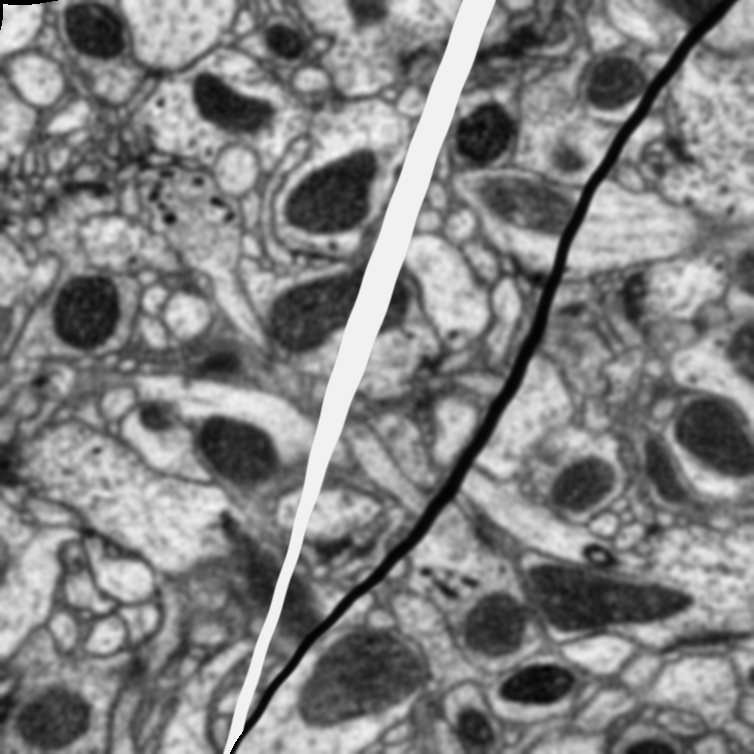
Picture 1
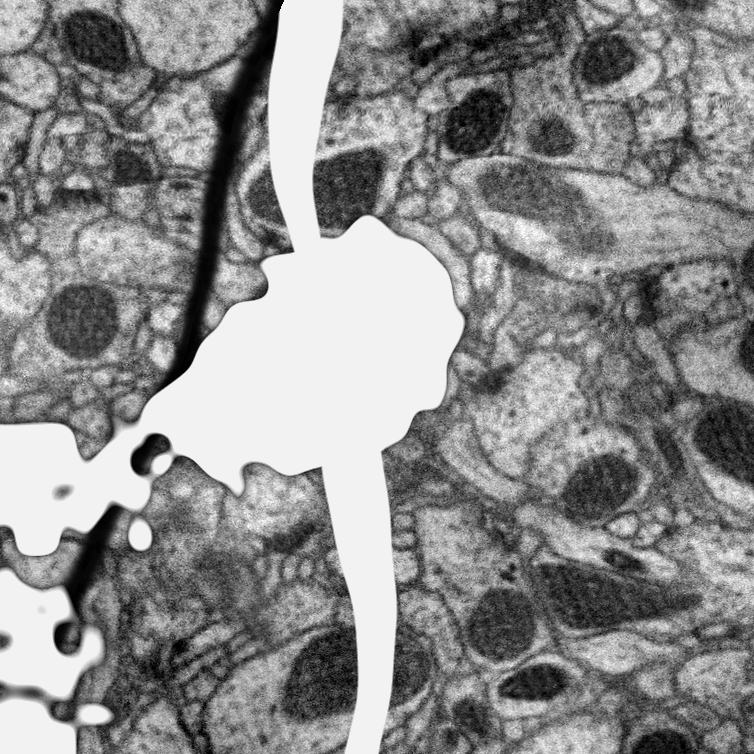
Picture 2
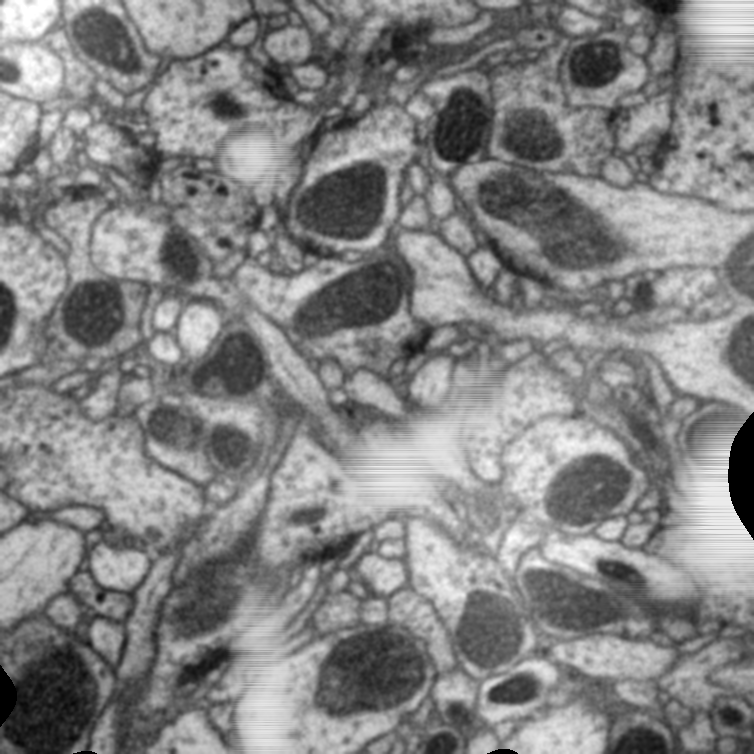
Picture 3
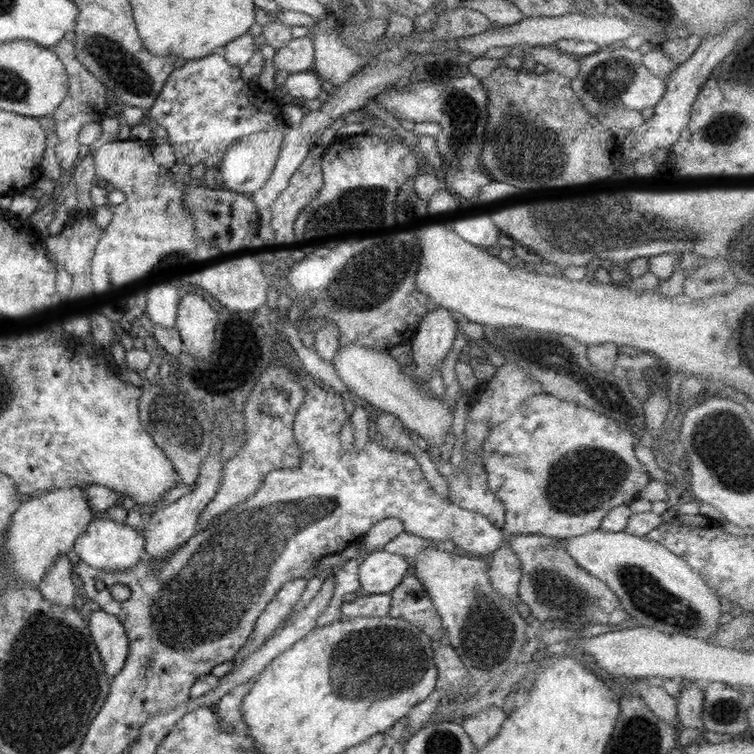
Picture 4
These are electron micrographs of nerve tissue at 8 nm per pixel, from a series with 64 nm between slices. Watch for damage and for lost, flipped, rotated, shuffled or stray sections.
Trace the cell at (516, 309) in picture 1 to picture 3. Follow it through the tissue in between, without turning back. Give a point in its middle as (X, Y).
(485, 266)

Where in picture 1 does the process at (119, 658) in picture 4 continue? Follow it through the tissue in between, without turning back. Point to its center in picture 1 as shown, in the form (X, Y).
(107, 637)

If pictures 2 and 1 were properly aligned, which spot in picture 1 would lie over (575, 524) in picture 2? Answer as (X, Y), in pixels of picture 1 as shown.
(561, 524)

